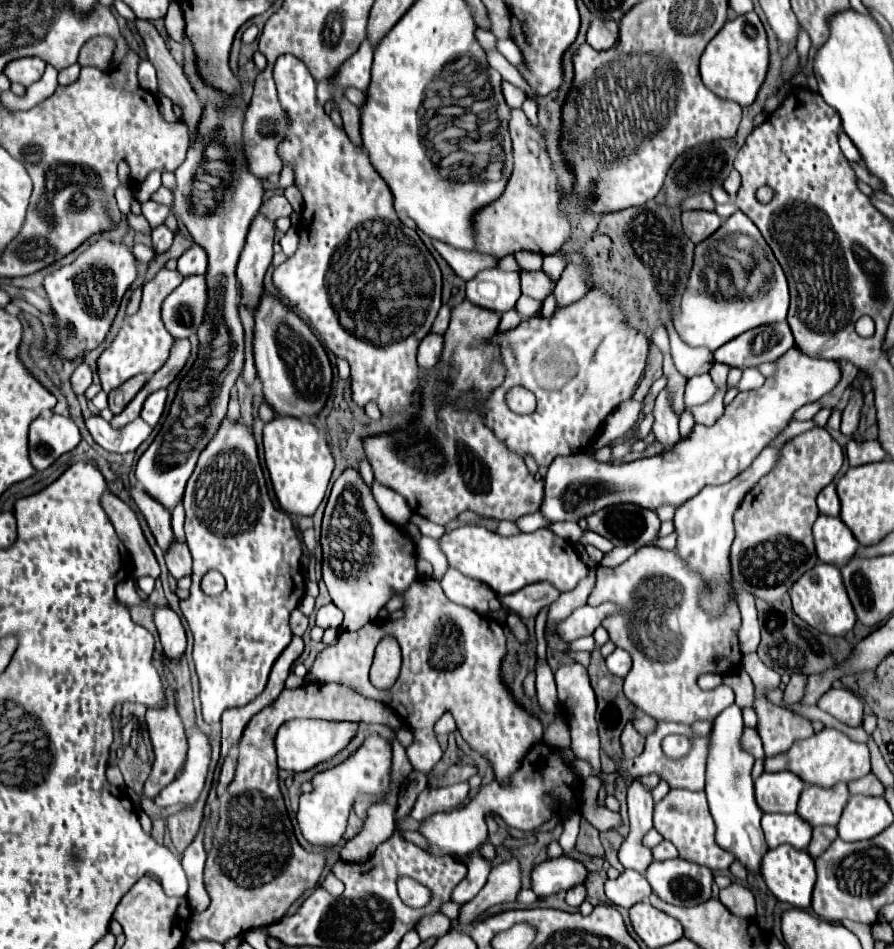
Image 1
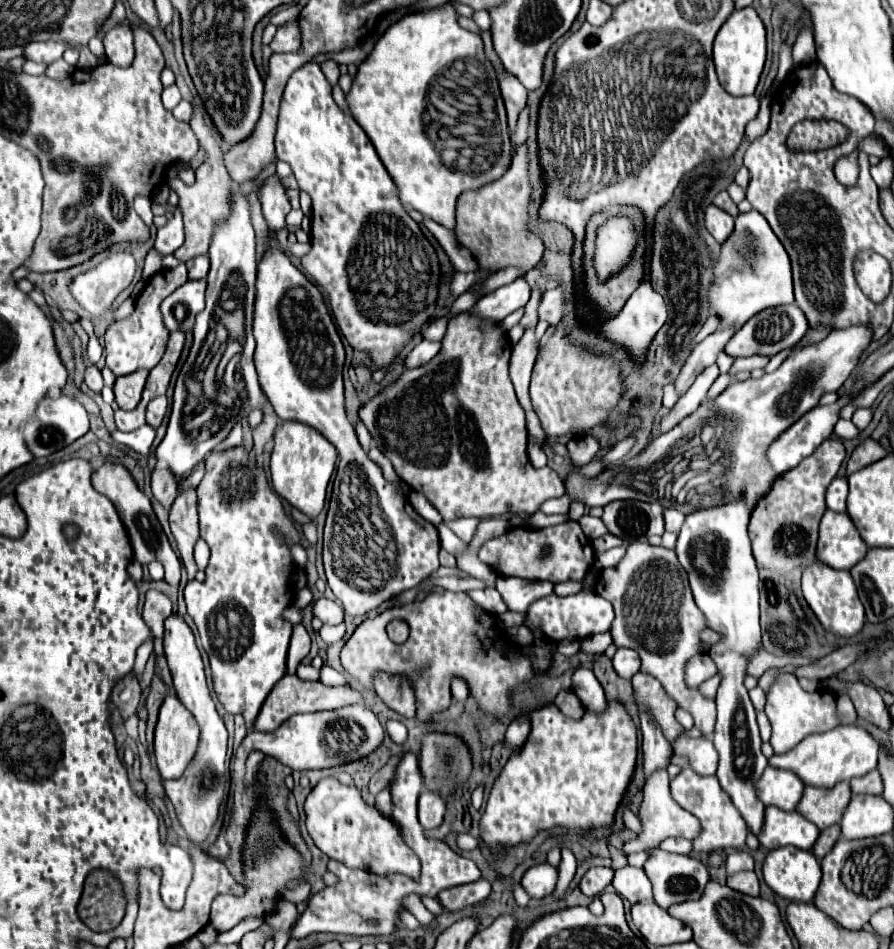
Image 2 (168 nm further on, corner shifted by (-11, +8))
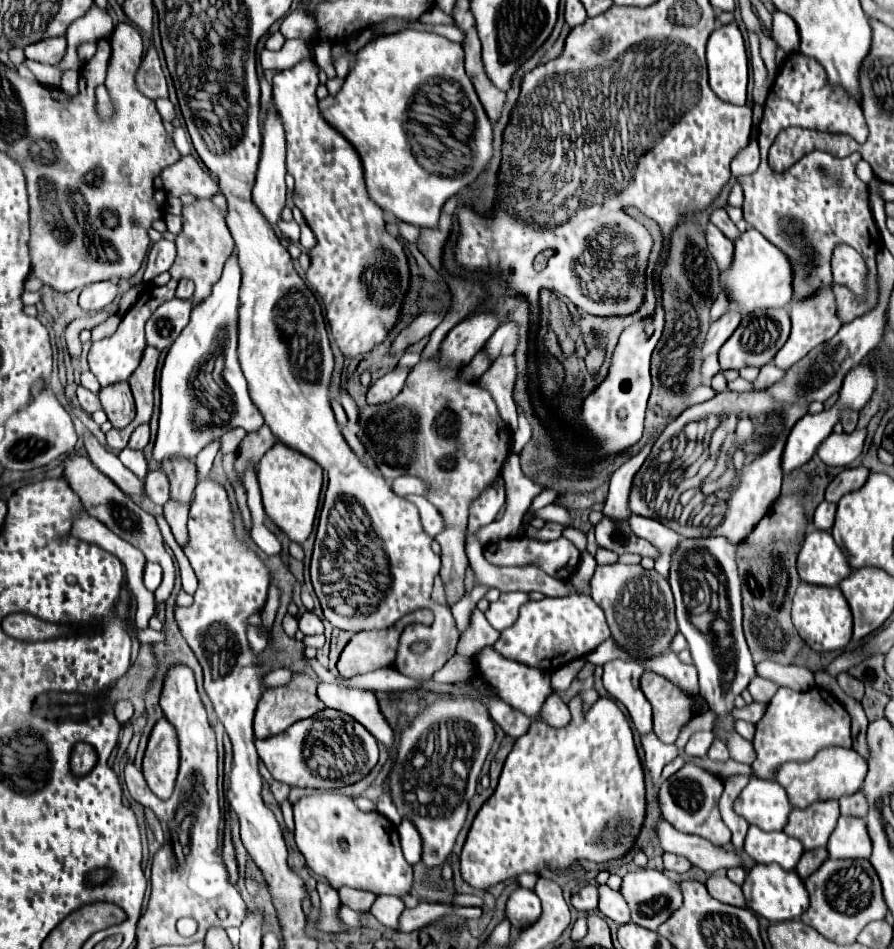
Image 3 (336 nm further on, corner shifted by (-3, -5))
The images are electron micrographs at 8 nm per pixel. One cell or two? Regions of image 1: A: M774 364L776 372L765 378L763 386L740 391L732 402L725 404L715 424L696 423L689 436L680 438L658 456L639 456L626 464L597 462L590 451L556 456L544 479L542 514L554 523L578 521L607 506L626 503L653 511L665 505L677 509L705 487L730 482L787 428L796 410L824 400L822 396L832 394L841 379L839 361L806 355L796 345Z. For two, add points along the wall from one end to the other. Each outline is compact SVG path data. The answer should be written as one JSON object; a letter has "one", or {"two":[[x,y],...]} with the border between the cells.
{"A":"one"}

